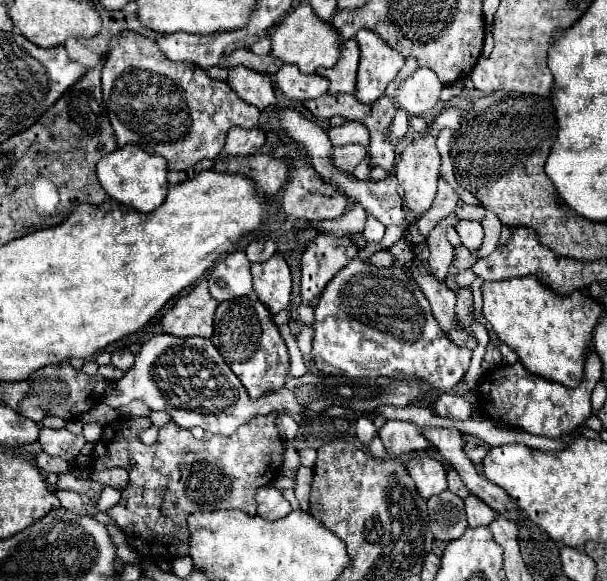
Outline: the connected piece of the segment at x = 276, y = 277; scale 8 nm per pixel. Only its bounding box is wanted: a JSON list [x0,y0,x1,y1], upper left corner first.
[252,252,292,314]

